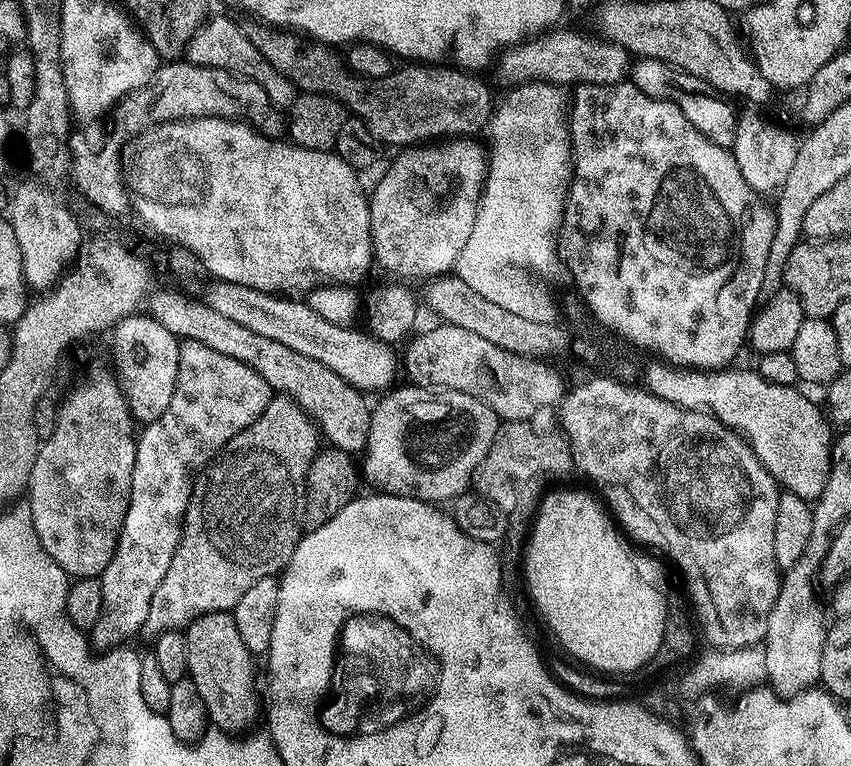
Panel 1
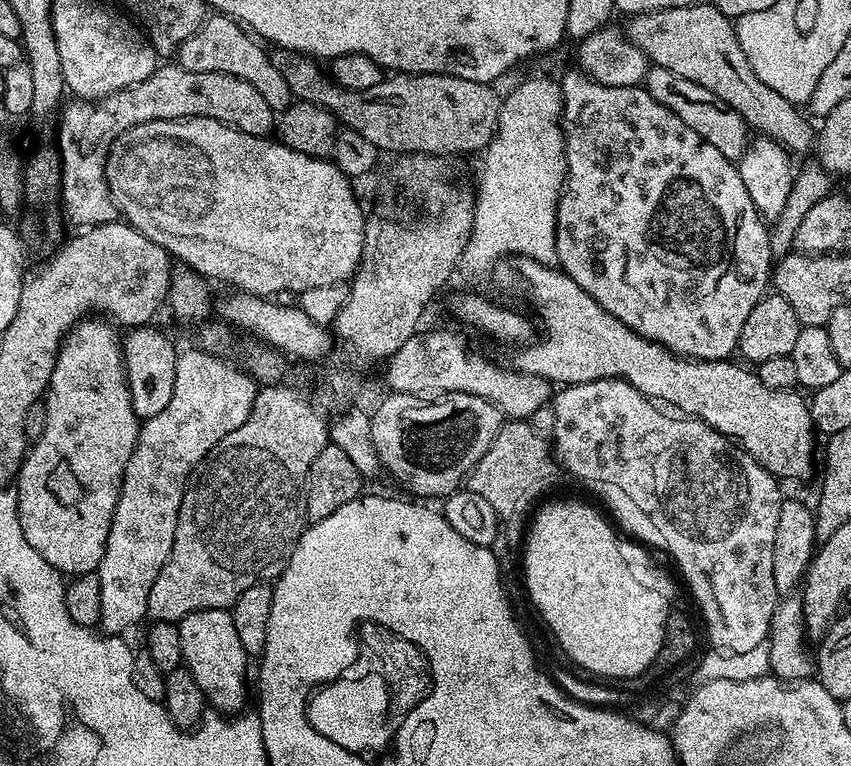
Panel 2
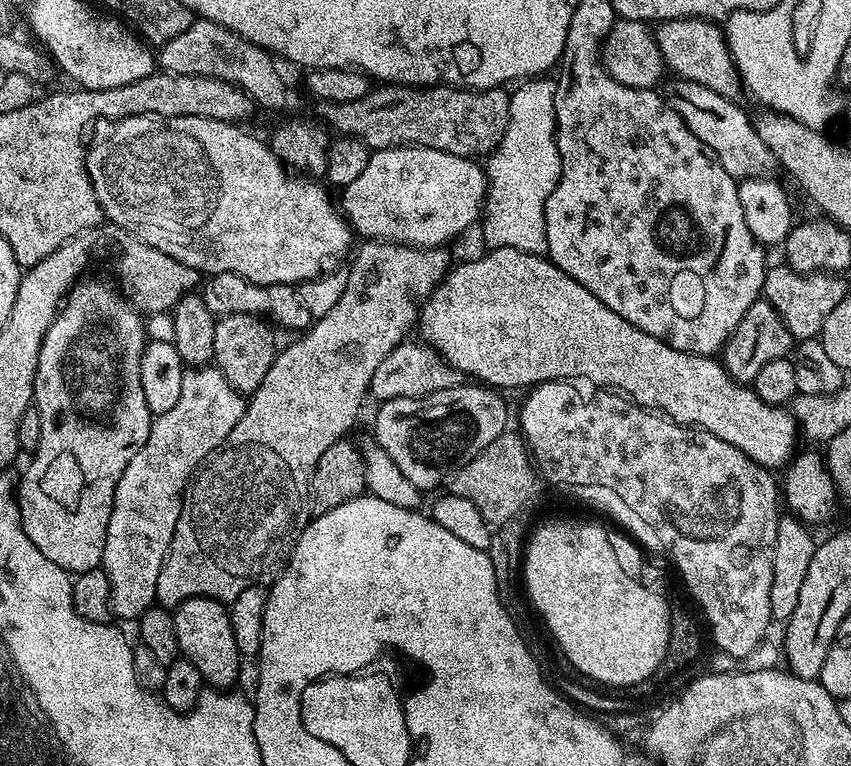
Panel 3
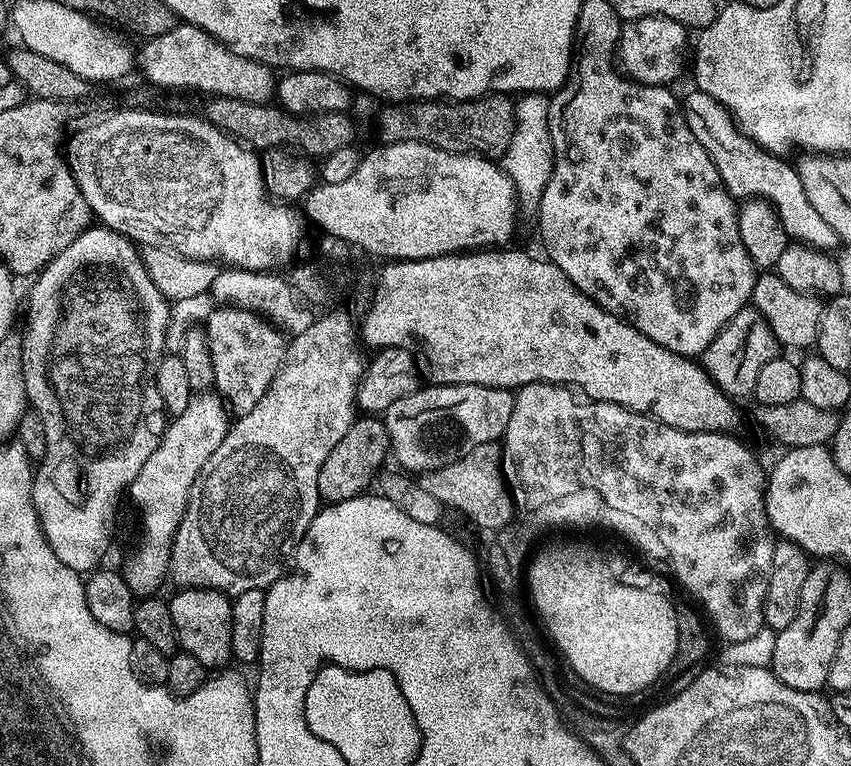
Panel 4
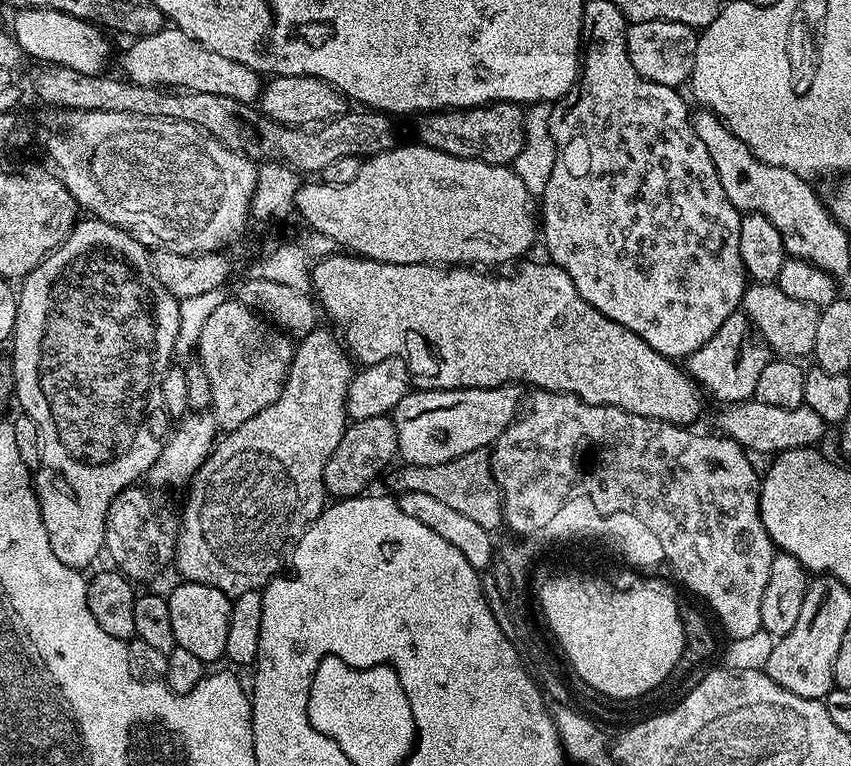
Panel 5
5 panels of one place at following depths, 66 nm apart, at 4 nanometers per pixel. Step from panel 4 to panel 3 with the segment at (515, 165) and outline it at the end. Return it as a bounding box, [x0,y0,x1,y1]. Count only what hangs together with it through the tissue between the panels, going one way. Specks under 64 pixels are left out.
[482,78,560,254]

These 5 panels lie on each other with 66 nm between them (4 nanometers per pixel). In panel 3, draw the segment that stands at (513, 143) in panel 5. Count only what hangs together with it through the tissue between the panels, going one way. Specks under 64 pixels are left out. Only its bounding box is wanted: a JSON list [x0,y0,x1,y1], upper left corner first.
[319,84,510,158]

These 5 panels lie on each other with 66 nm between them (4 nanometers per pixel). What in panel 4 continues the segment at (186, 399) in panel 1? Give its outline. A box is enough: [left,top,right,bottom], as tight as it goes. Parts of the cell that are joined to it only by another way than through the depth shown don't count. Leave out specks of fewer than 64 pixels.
[122,391,230,598]

